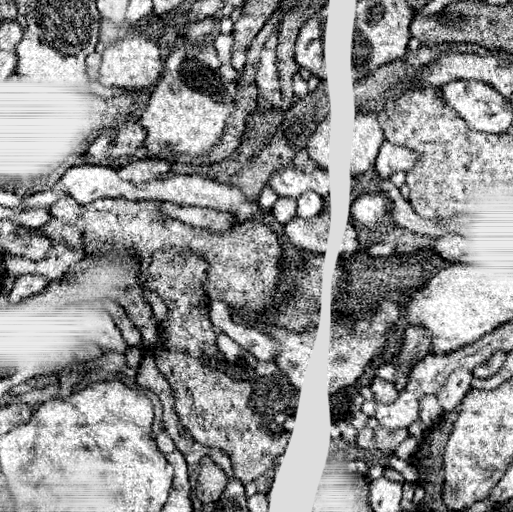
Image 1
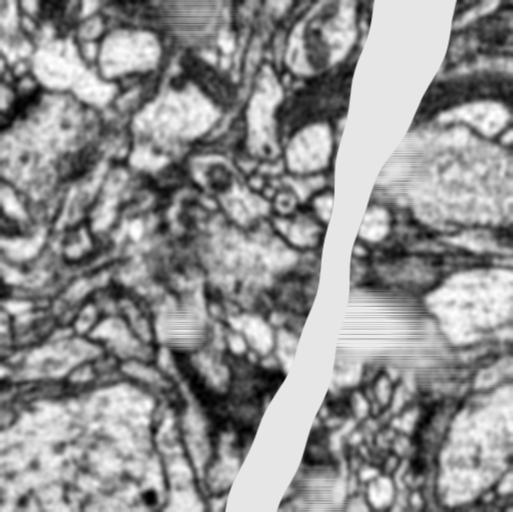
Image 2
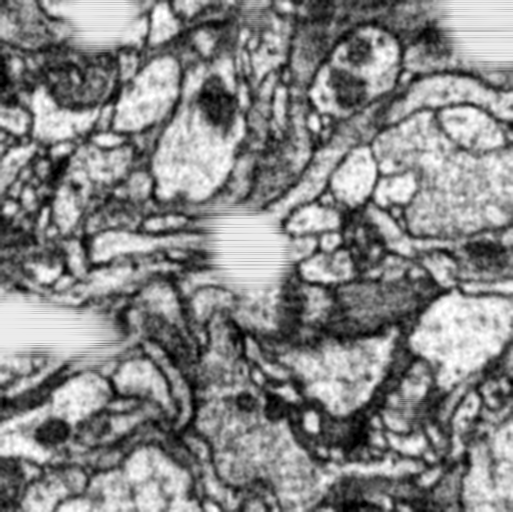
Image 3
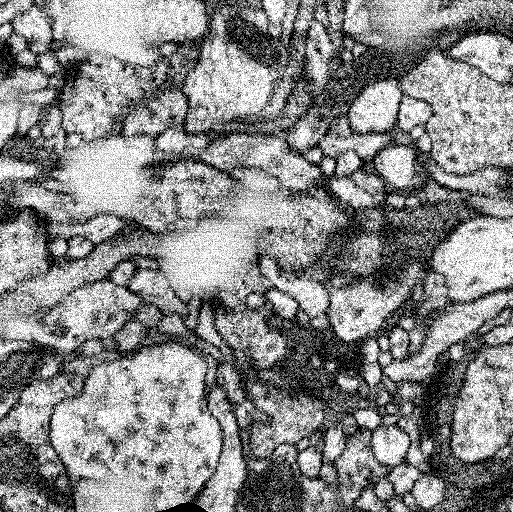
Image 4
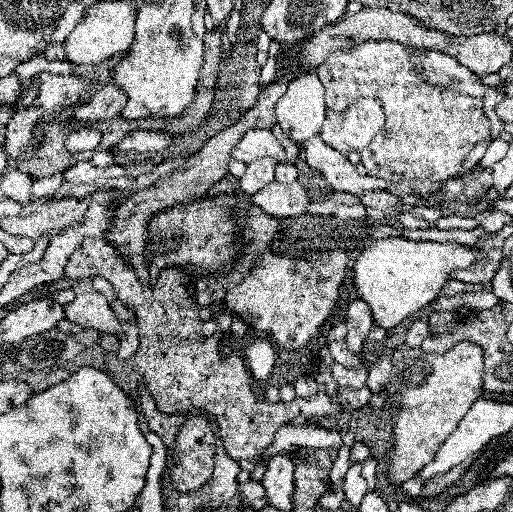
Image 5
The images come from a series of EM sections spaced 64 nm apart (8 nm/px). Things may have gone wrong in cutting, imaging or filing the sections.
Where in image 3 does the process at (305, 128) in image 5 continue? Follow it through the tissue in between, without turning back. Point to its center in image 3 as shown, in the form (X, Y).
(354, 182)

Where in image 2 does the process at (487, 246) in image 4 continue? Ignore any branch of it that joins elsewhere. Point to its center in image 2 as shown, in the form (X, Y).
(480, 304)

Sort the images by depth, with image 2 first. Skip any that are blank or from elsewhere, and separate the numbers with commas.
2, 4, 1, 3, 5

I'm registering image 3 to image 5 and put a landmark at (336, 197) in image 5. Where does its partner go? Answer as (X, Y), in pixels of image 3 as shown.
(380, 259)

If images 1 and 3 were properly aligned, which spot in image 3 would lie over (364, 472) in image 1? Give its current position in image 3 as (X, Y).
(374, 501)

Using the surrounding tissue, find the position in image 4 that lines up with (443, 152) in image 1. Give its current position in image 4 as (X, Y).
(466, 104)

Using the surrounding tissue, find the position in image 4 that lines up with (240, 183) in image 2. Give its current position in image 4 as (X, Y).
(301, 162)

